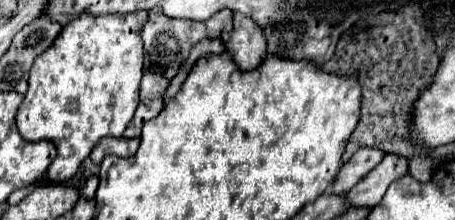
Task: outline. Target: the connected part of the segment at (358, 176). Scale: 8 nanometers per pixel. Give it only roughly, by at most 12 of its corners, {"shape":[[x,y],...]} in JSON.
{"shape":[[380,148],[360,150],[340,168],[332,190],[348,192],[384,156]]}

